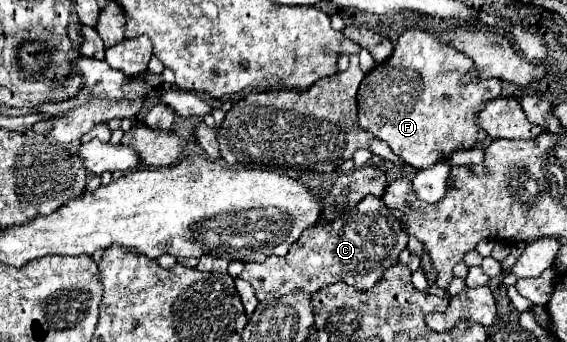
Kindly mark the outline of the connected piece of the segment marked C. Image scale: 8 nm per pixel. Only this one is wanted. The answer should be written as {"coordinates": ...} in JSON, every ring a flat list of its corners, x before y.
{"coordinates":[[366,196,352,212,328,224,316,224,290,246,284,258,268,256,262,264,248,262,240,278,252,284,258,300,270,300,306,290,314,294,334,282,346,282,360,290,370,290,384,270,398,264,398,254,406,248,408,234,388,212,382,198]]}

